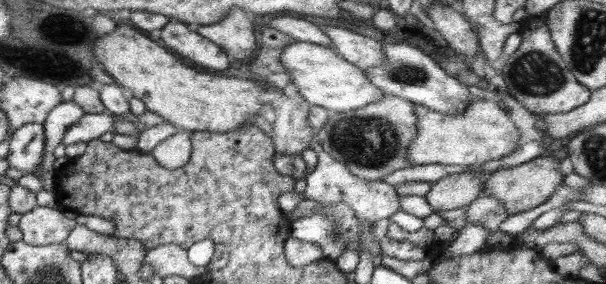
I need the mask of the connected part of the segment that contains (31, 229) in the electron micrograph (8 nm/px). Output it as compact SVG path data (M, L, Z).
M36 206L23 213L18 223L22 232L22 241L28 245L52 245L63 243L76 227L63 209Z

